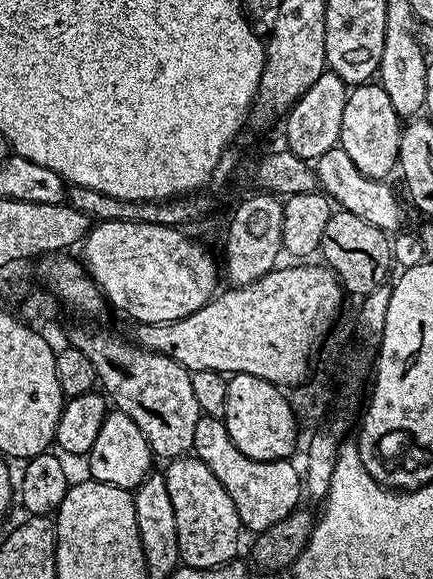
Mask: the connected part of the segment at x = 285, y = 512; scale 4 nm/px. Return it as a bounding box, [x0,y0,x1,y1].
[192,415,303,534]

